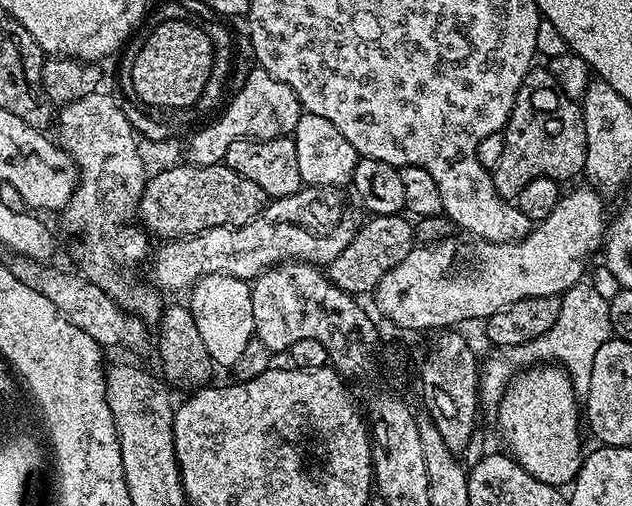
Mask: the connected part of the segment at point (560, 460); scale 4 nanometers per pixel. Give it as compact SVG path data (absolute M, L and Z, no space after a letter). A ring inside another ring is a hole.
M535 364L520 369L507 383L497 413L499 430L503 433L504 444L508 446L506 449L510 457L525 468L525 472L550 486L563 488L574 483L579 474L579 463L585 454L585 430L581 425L580 399L562 366Z

